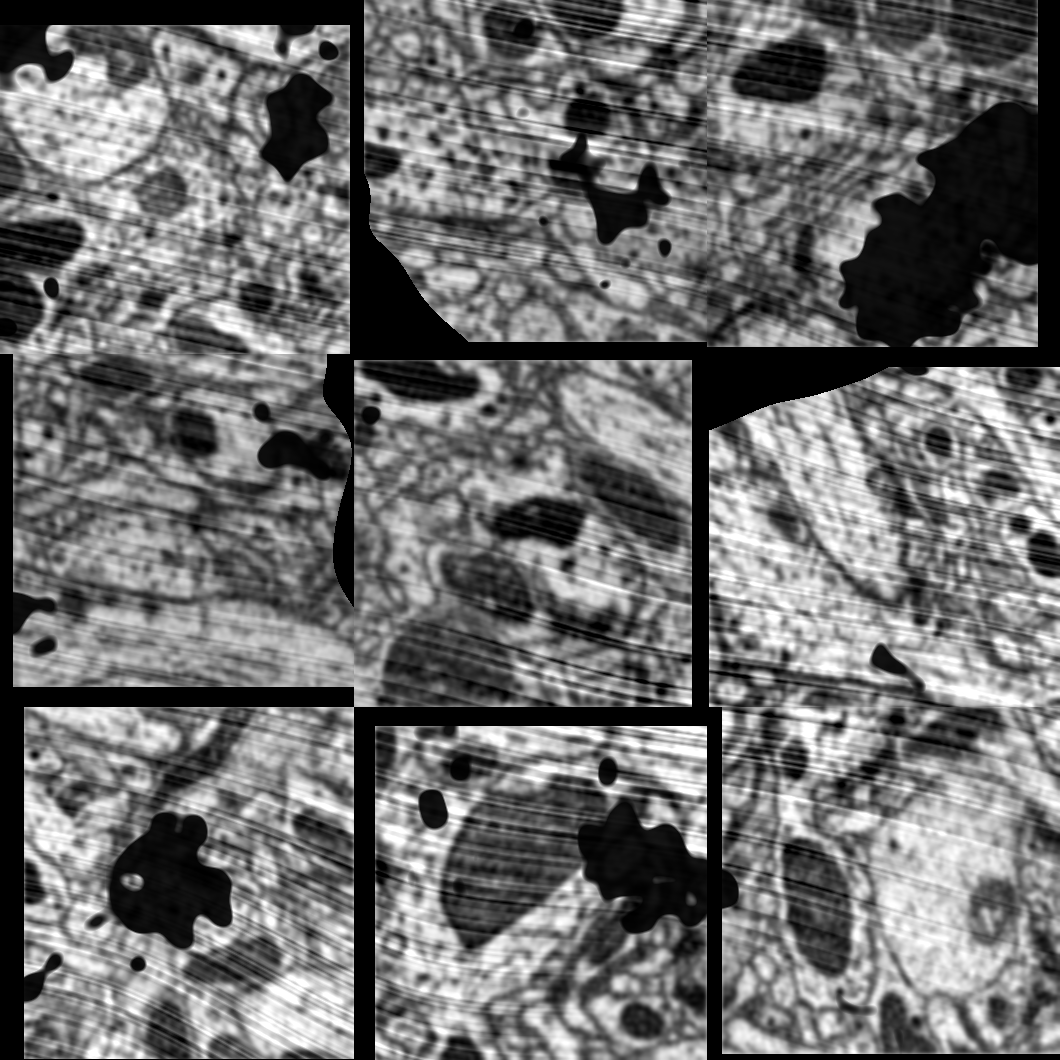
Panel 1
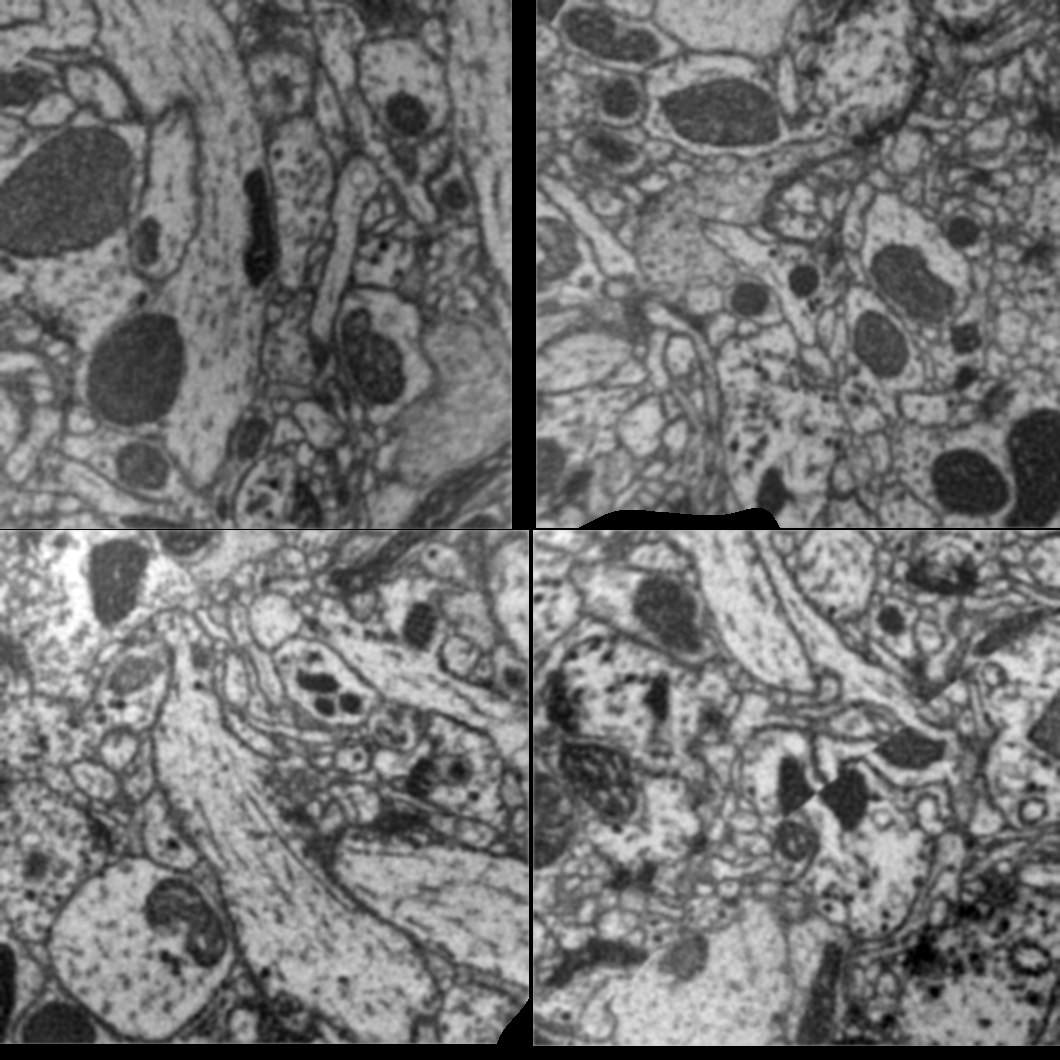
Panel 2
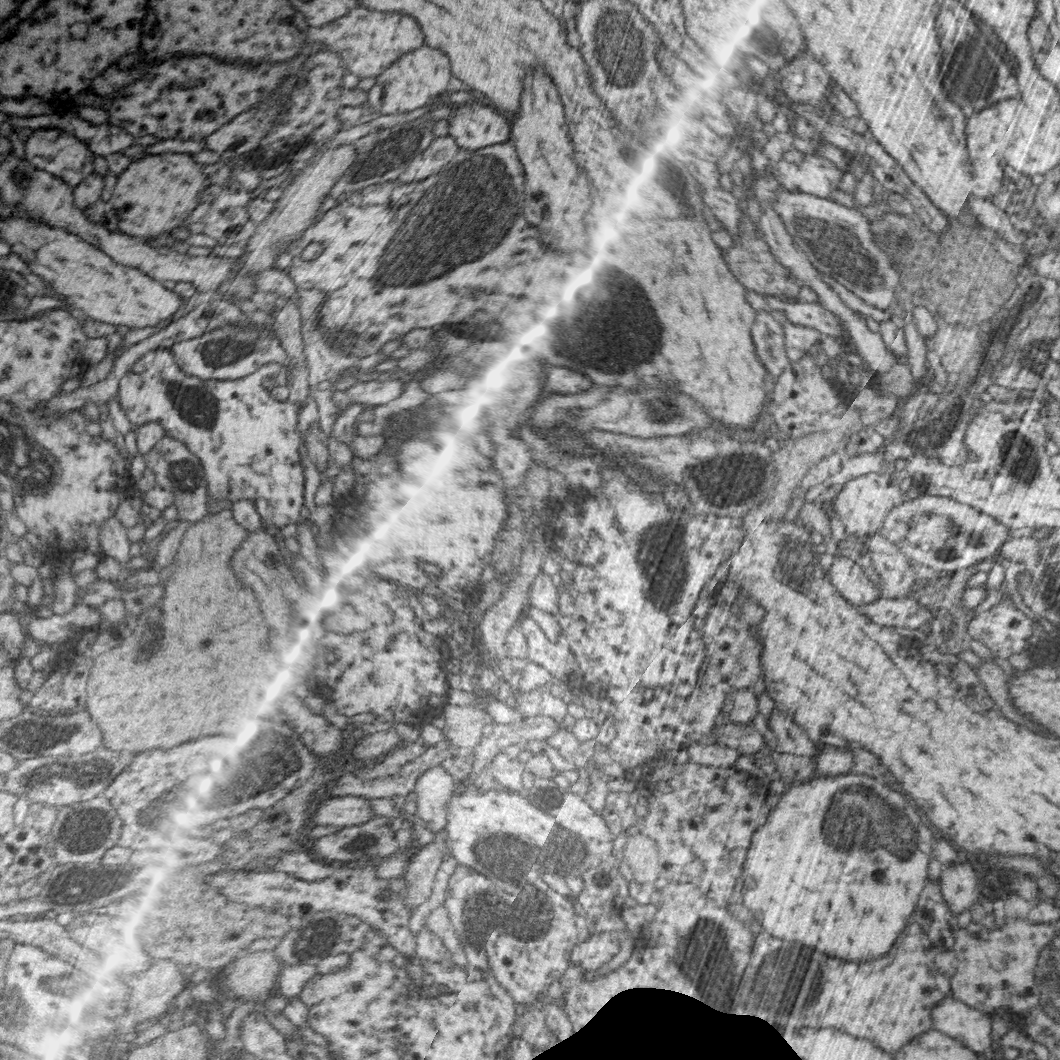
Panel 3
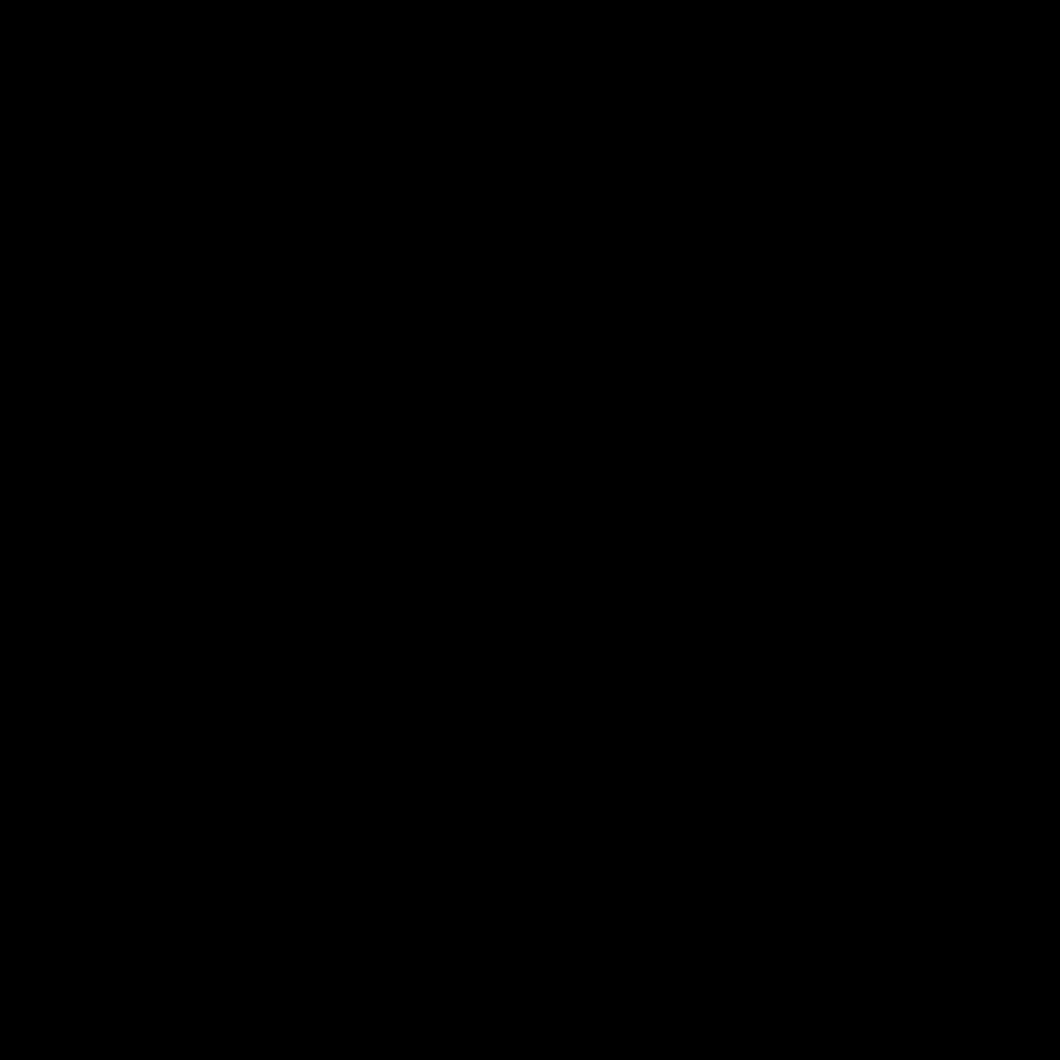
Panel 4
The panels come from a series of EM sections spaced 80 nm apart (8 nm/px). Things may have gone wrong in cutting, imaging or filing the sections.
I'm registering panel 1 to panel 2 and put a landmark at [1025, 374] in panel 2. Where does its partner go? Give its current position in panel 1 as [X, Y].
[118, 248]

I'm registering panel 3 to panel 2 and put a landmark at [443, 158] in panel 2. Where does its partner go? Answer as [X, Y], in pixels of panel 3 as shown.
[812, 71]

